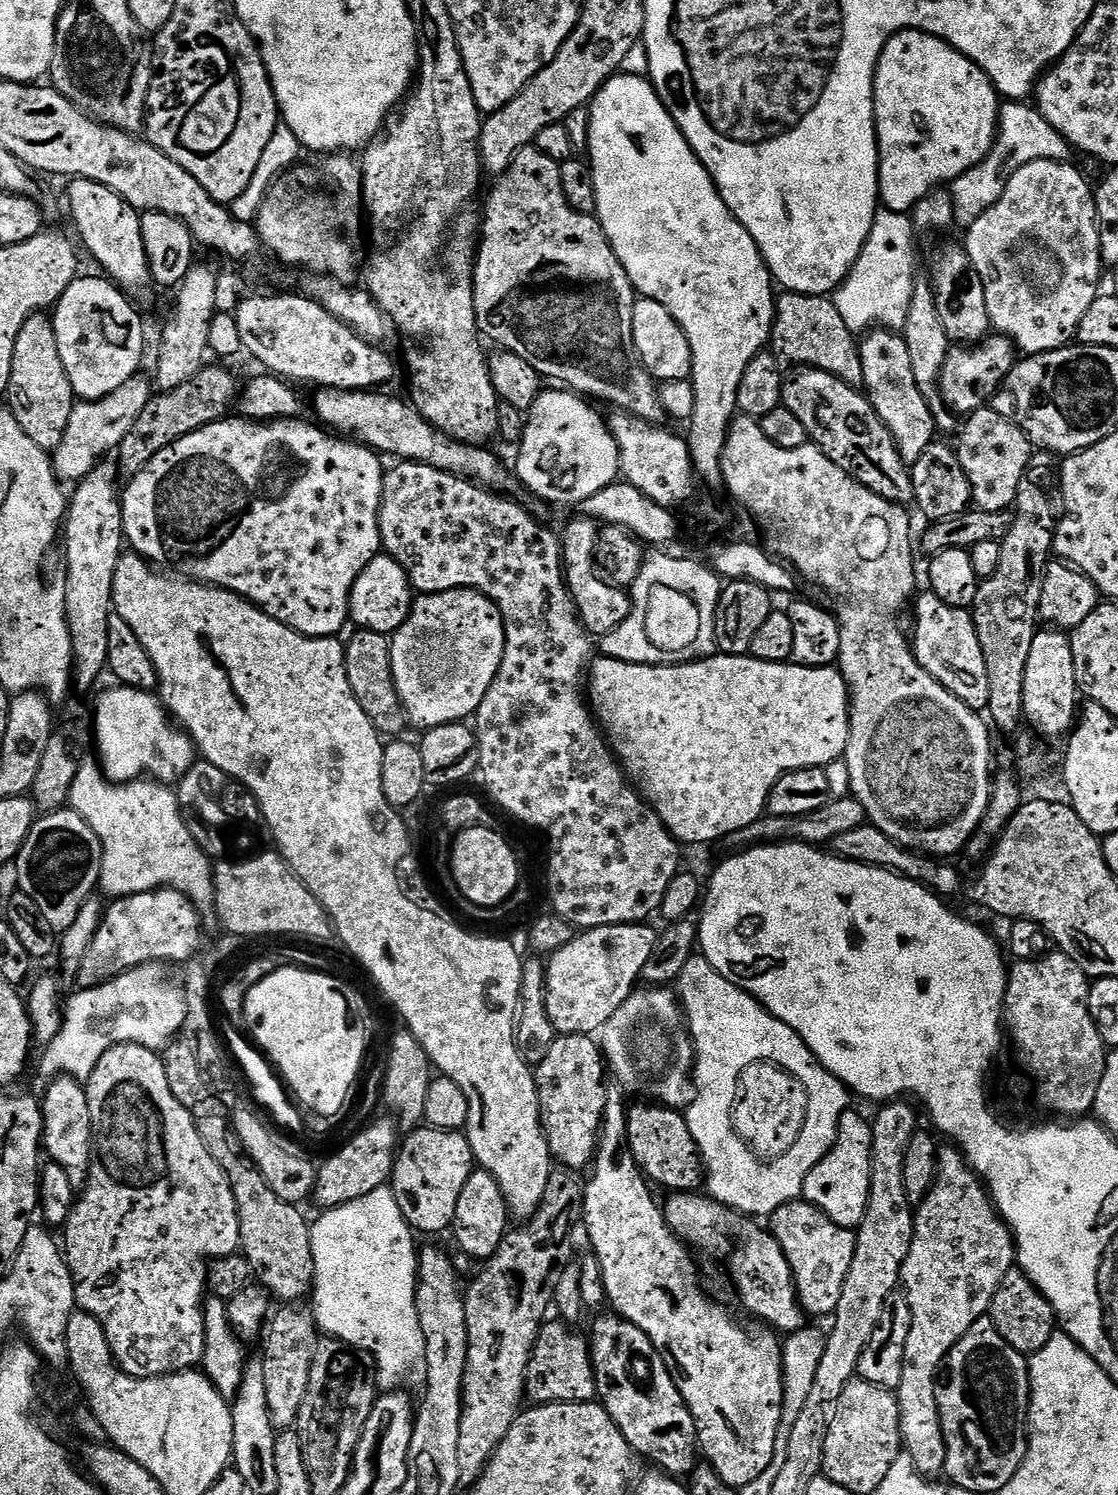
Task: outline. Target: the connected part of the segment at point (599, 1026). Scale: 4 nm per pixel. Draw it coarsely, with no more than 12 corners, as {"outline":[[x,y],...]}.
{"outline":[[647,923],[573,935],[546,960],[546,1014],[592,1036],[641,983]]}

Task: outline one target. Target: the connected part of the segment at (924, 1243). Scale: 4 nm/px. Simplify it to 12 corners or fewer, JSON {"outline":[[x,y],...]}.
{"outline":[[955,1147],[914,1212],[902,1448],[946,1466],[936,1381],[1016,1264],[1012,1230]]}

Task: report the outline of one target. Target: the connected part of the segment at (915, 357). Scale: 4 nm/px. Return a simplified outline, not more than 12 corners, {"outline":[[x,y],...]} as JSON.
{"outline":[[916,281],[902,335],[914,382],[941,433],[957,417],[940,397],[950,341],[933,285]]}

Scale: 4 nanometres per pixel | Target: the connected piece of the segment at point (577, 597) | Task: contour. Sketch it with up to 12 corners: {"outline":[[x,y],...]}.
{"outline":[[583,514],[560,536],[564,581],[582,626],[603,638],[632,597],[598,571],[601,525]]}

